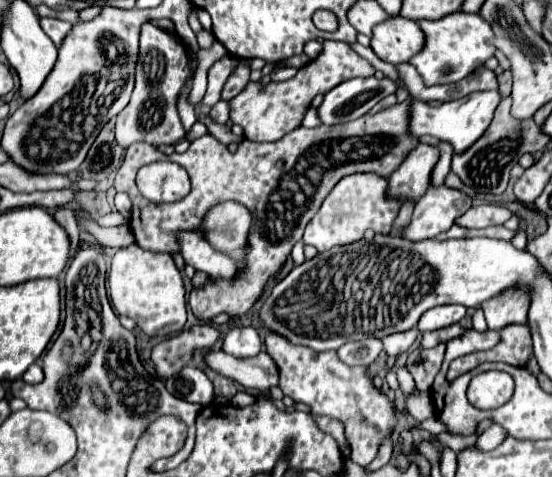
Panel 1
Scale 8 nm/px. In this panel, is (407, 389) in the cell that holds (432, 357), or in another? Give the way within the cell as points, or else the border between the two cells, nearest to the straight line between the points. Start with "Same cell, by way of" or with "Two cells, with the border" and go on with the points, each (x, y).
Two cells, with the border (405, 366), (407, 367), (407, 370), (411, 373), (411, 376), (413, 376), (413, 380), (415, 381), (417, 390)

